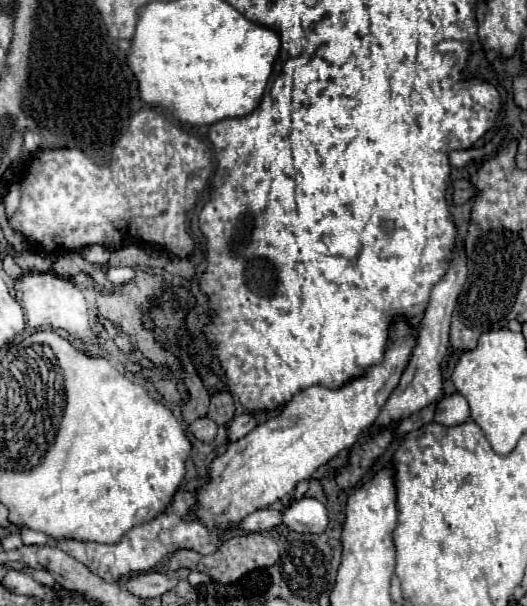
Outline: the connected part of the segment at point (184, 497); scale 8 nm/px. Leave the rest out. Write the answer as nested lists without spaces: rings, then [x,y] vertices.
[[[177,492],[171,506],[159,514],[155,520],[141,524],[133,530],[129,530],[121,542],[117,544],[97,544],[97,542],[77,542],[77,540],[63,540],[63,542],[55,542],[49,536],[41,534],[41,532],[33,532],[27,528],[21,528],[21,540],[27,546],[57,546],[57,548],[67,548],[63,552],[71,554],[75,560],[83,562],[85,566],[89,566],[91,572],[99,574],[103,580],[107,582],[115,582],[121,580],[125,576],[129,576],[131,572],[143,572],[149,570],[157,564],[161,564],[161,560],[169,554],[173,554],[175,550],[181,548],[189,548],[189,550],[197,550],[201,554],[211,554],[219,548],[219,536],[221,532],[209,532],[205,526],[197,524],[195,518],[187,516],[189,508],[195,504],[195,494],[193,492]]]

